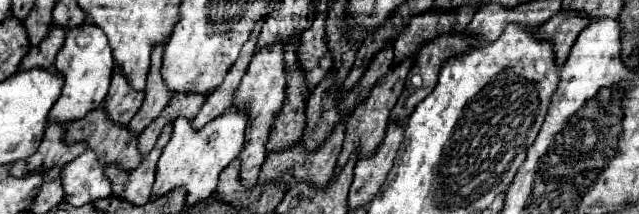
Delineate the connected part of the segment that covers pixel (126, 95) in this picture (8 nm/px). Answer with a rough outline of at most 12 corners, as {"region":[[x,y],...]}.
{"region":[[115,69],[103,101],[107,117],[125,127],[143,103]]}

